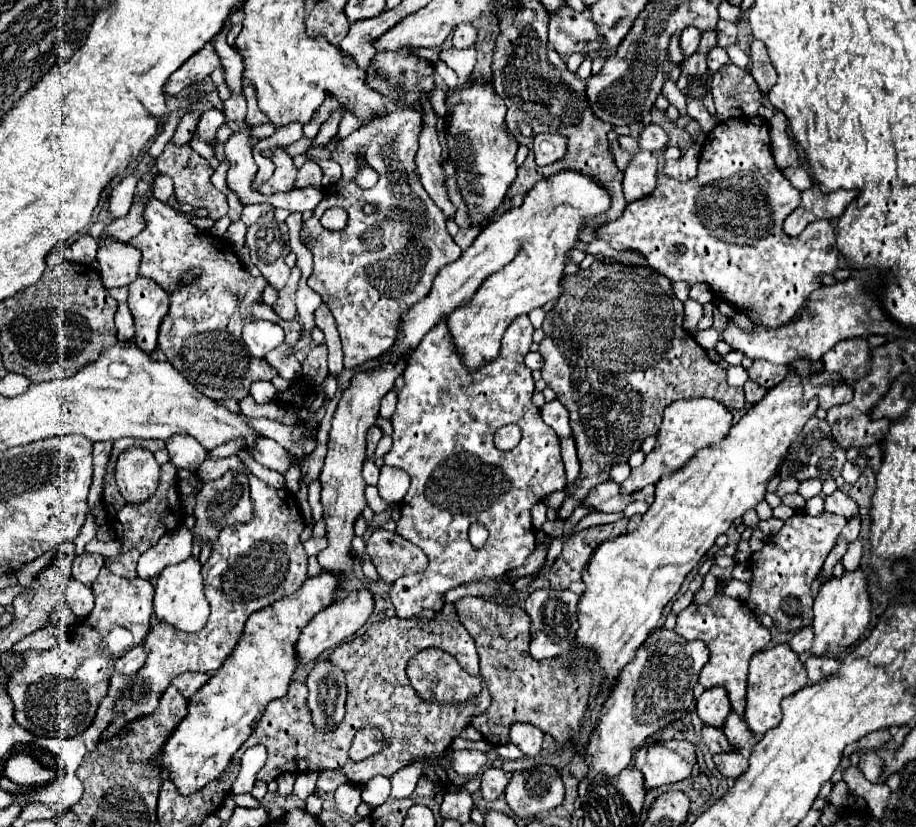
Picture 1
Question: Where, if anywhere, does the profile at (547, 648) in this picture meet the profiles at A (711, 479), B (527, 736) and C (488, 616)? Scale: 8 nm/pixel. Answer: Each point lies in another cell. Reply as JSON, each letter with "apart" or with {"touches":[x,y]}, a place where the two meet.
{"A":{"touches":[577,621]},"B":"apart","C":{"touches":[555,656]}}

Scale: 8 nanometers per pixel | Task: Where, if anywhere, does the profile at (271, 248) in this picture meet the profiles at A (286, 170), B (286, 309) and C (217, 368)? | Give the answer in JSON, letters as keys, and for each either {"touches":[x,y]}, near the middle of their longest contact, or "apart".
{"A":"apart","B":{"touches":[287,280]},"C":{"touches":[265,278]}}

